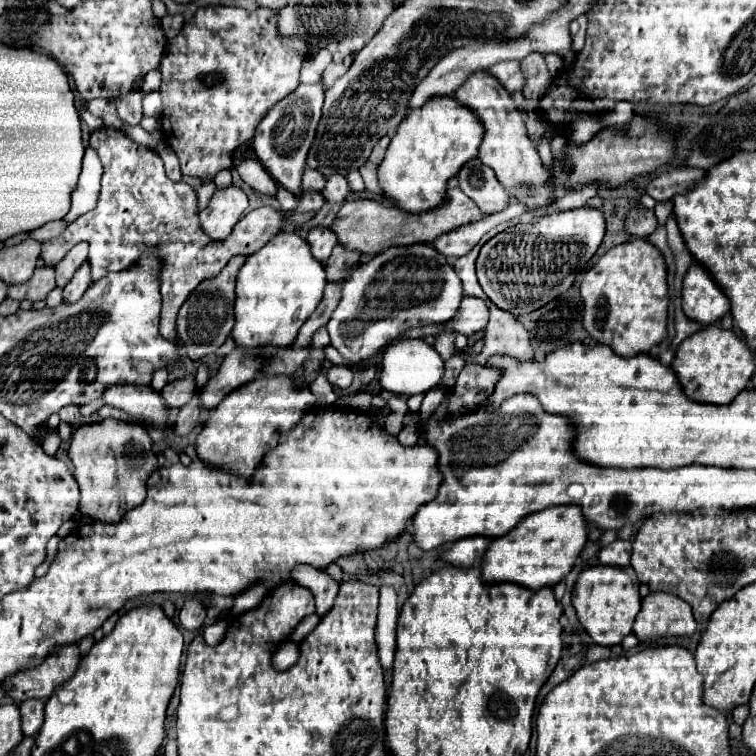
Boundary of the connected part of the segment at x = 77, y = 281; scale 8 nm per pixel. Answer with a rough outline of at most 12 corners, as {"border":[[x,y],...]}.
{"border":[[85,261],[63,289],[63,301],[79,301],[91,283],[91,263]]}

